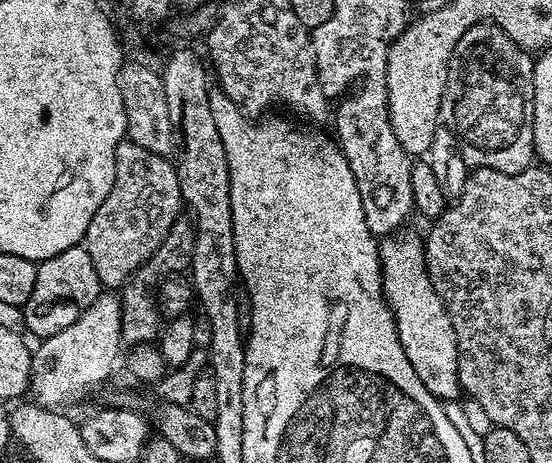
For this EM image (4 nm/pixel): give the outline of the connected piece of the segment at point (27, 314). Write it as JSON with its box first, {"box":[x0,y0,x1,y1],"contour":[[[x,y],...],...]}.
{"box":[21,244,100,339],"contour":[[[80,244],[65,248],[65,252],[57,252],[57,256],[38,263],[36,283],[27,302],[21,307],[22,325],[27,325],[26,333],[36,334],[36,339],[53,336],[69,328],[69,324],[73,324],[73,320],[77,320],[81,312],[85,312],[85,308],[89,308],[89,304],[99,298],[100,293],[97,268],[93,268],[93,260],[89,260],[87,247]]]}

